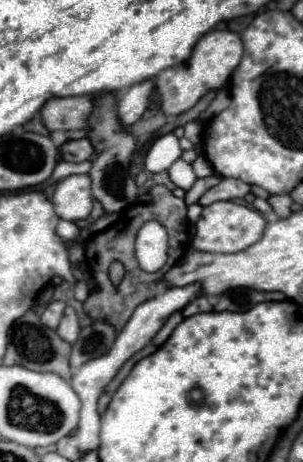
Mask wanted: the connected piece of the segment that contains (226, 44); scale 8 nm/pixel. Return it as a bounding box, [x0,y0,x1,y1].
[157,31,243,117]

